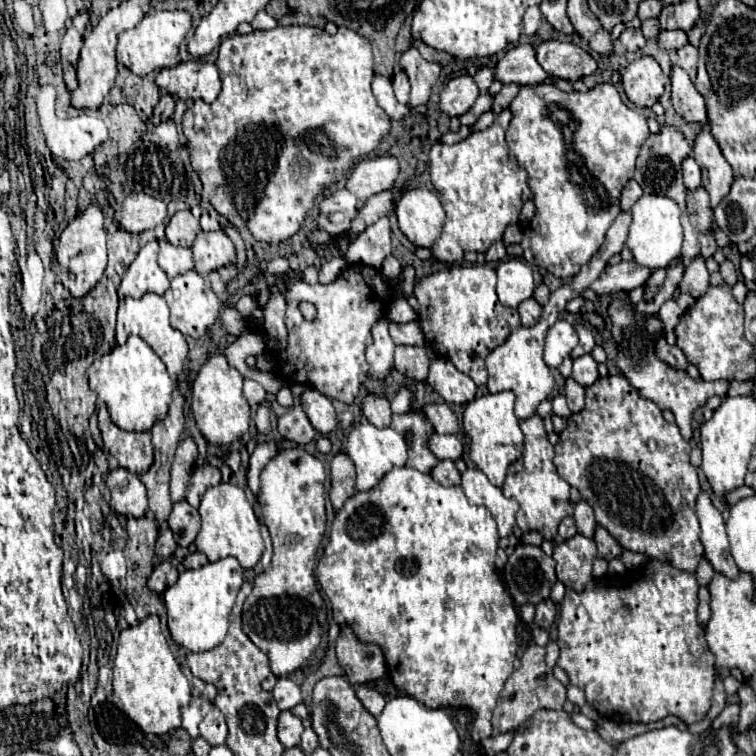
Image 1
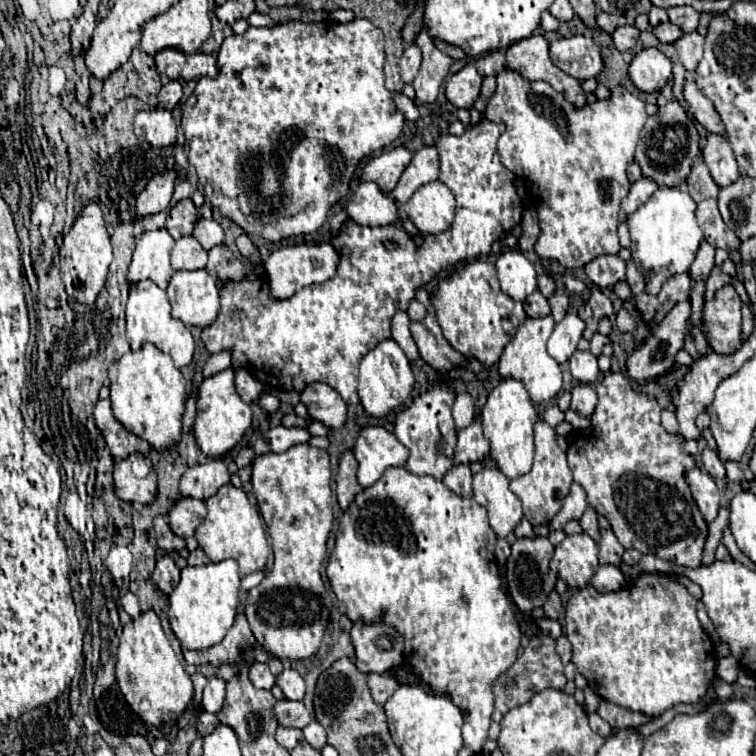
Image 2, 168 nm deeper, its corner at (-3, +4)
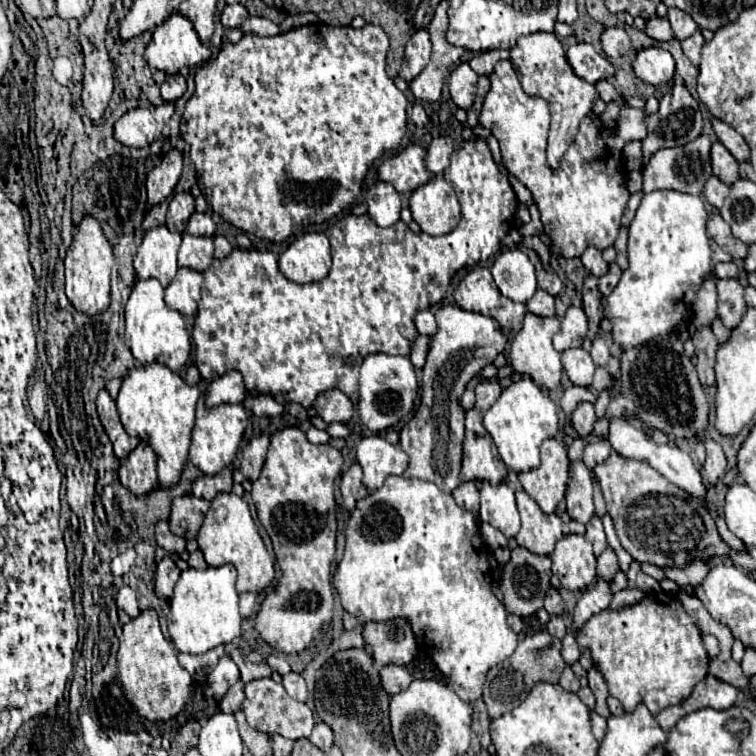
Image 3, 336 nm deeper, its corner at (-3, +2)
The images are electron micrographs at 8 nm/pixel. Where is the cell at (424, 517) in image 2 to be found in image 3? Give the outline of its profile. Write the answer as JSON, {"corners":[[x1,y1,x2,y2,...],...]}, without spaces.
{"corners":[[389,476,385,480,385,484,371,492,367,498,359,500,357,502,357,508,355,512,351,514,349,518,349,524,347,524,347,546,345,546,345,554,343,554,343,560,339,562,337,566,337,572,333,576,333,586,337,588,339,596,341,596,341,604,343,608,353,614,361,624,367,624,367,622,373,622,373,620,391,620,391,618,407,618,411,622,411,628,417,636,417,644,425,650,429,650,433,662,437,664,437,668,449,678,453,690,457,692,457,696,465,702,475,702,479,696,481,696,481,690,483,690,483,684,485,684,485,676,487,672,497,666,499,662,503,662,505,658,509,658,517,646,517,634,509,628,507,624,507,614,505,614,505,608,503,604,495,598,495,594,491,592,491,574,489,574,489,560,487,560,487,546,483,544,481,540,481,534,479,534,479,522,477,518,469,512,469,510,463,510,455,504,453,496,447,494,447,492,441,492,433,482,425,482,425,480,419,480,419,478,403,478,403,476]]}

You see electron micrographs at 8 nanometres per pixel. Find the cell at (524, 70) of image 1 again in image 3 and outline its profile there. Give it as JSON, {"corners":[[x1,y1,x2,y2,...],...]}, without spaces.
{"corners":[[535,32,535,34,521,36,517,40,517,46,511,50,511,62,513,62,513,68,519,72,523,90,529,96,547,100,547,104,549,104,551,130,549,130,549,142,547,142,547,166,551,166,551,170,559,170,561,156,575,140,581,118,587,116,587,112,593,108,595,100,599,100,599,94,593,84,579,78,571,70,571,66,567,66,565,48,555,34]]}

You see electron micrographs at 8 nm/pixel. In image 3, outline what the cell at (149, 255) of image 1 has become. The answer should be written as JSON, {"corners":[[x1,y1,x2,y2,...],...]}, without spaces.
{"corners":[[167,226,151,228,137,254,135,254,135,272,137,278,157,278,167,286,177,274,177,250,181,244,181,234,169,232]]}

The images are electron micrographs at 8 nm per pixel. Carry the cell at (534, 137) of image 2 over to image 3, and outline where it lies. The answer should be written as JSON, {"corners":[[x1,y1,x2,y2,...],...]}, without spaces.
{"corners":[[499,60,489,80,491,88,485,96,479,124,489,128,497,138,505,168,533,194,533,202,541,212,545,234,551,238,549,248,557,250,565,258,575,258,581,256,589,246,599,250,613,246,619,234,623,210,629,200,629,190,621,172,621,150,629,140,643,140,647,136,643,110,623,106,615,132,605,128,599,116,585,116,579,126,577,142,569,146,561,158,559,172,553,174,545,162,547,132,551,122,549,104,523,92,517,72,509,60]]}

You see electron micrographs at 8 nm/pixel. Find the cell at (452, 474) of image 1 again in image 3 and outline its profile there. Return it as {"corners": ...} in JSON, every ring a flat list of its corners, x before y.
{"corners":[[463,482,455,492,453,498,459,506,465,510,471,510,475,516,479,516,479,490,475,488,475,482]]}

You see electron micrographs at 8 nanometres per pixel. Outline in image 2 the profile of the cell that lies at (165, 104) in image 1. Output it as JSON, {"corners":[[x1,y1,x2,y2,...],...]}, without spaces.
{"corners":[[177,80,165,84,165,86,161,88,161,92,157,94,159,108,163,108,163,110,173,110,173,108,179,104,181,96,183,96,183,92,181,92,181,84,179,84]]}

